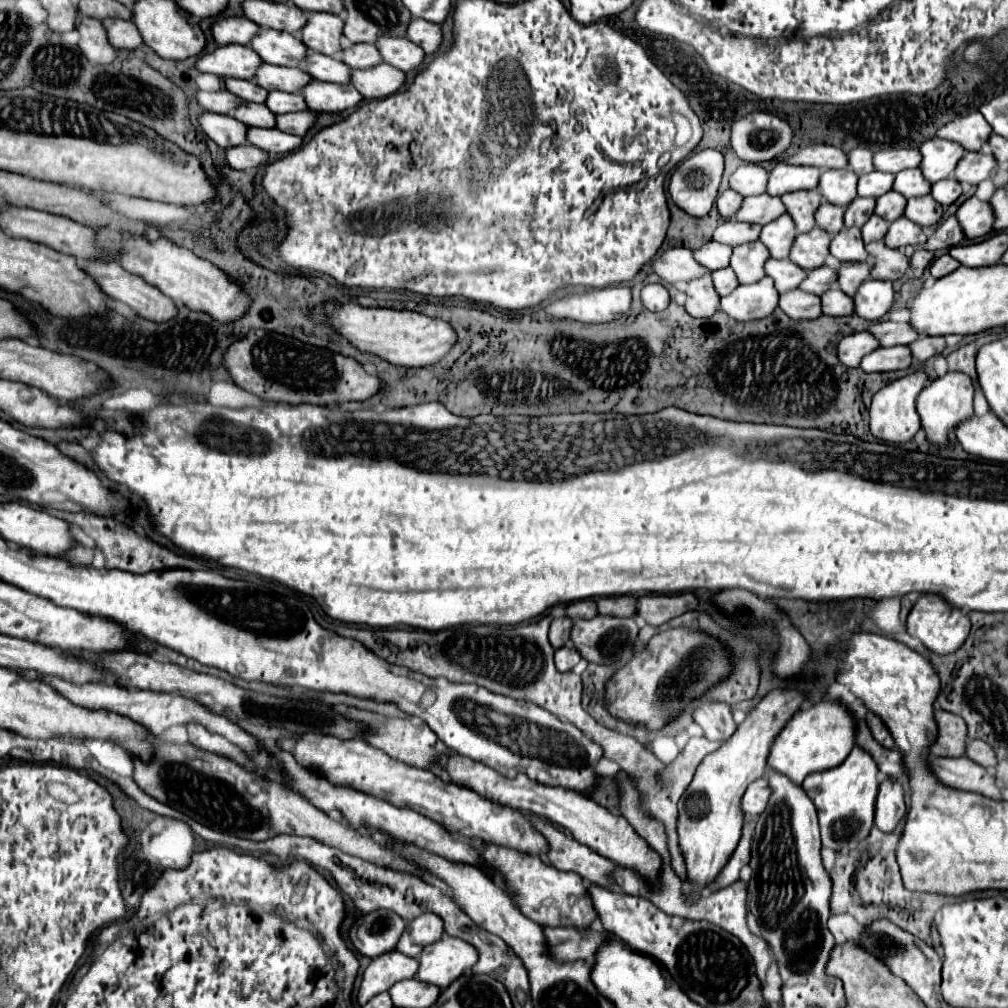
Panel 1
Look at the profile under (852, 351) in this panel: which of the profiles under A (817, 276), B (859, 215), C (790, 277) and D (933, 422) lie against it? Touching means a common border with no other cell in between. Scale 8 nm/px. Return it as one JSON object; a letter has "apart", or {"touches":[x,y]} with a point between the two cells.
{"A":"apart","B":"apart","C":"apart","D":"apart"}

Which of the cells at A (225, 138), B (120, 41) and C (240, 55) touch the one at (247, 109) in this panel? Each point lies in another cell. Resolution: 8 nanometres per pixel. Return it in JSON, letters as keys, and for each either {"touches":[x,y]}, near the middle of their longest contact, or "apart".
{"A":{"touches":[238,120]},"B":"apart","C":"apart"}

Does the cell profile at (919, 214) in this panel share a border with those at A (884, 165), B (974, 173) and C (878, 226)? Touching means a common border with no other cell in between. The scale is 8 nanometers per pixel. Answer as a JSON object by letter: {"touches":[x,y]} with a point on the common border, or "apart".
{"A":"apart","B":"apart","C":"apart"}

